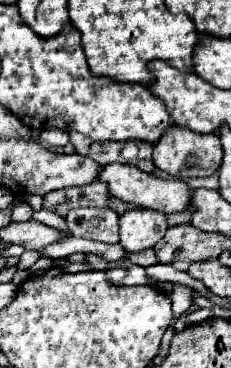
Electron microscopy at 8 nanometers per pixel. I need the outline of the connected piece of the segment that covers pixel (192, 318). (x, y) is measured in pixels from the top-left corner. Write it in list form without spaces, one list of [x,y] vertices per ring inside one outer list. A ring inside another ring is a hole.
[[[197,309],[196,311],[191,312],[187,315],[185,319],[185,325],[192,326],[201,323],[203,321],[206,321],[210,315],[212,315],[212,311],[210,311],[210,309]]]

